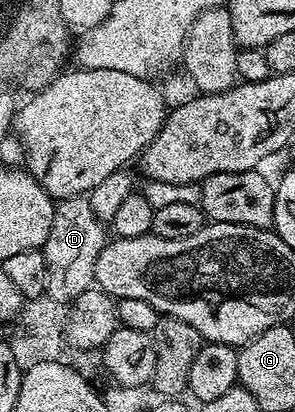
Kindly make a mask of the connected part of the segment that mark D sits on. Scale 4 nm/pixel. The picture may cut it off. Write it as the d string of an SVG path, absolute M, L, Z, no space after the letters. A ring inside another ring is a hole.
M85 195L56 200L51 233L43 248L47 257L47 295L57 302L72 304L95 283L95 261L105 248L107 236Z

